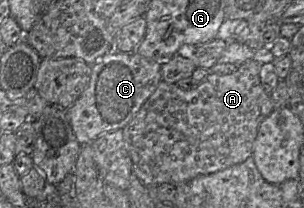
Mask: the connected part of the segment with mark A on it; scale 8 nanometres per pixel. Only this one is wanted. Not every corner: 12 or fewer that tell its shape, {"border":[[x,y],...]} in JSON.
{"border":[[263,58],[161,80],[122,129],[134,177],[188,182],[252,156]]}

